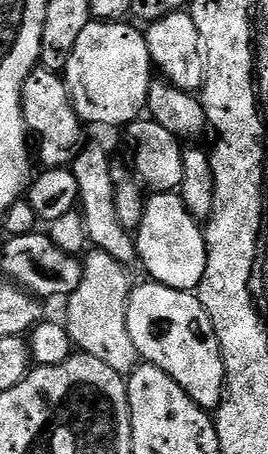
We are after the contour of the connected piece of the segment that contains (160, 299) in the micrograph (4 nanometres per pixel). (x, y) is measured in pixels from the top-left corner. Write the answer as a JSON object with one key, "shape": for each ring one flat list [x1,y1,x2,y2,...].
{"shape":[[150,279,144,282,144,285,136,284,132,288,131,297,127,300,129,335,133,335,133,343,137,347,140,358,148,365,161,367,161,371,169,374,202,409,218,410,227,383,227,368,207,308,199,302,194,292,165,287,158,281]]}

